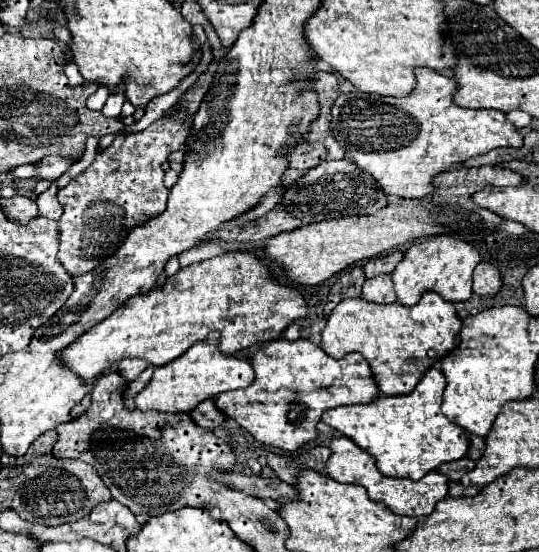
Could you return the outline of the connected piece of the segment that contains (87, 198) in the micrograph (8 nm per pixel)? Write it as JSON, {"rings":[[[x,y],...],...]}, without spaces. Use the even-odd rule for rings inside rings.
{"rings":[[[165,116],[153,122],[147,130],[139,134],[119,136],[109,148],[105,148],[93,164],[73,178],[67,186],[59,188],[59,202],[63,206],[63,216],[59,224],[59,252],[57,260],[63,264],[71,278],[95,270],[119,242],[127,238],[131,228],[151,220],[163,212],[167,204],[169,190],[163,184],[161,164],[173,150],[179,150],[191,134],[193,116]]]}

